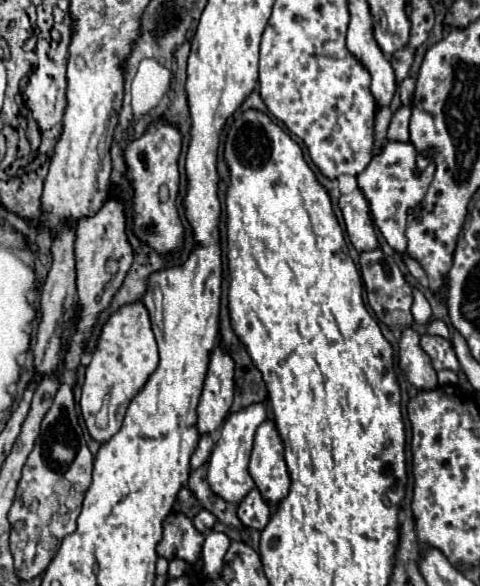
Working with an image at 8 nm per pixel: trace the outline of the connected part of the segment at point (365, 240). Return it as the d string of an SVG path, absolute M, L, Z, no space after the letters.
M353 190L351 194L343 194L339 200L339 206L341 206L343 218L347 224L349 240L357 248L357 252L377 248L379 242L377 242L377 236L375 236L371 220L369 220L367 200L363 198L361 190Z

